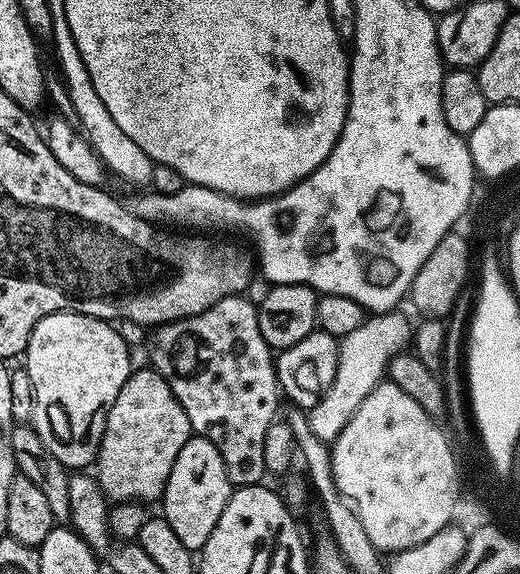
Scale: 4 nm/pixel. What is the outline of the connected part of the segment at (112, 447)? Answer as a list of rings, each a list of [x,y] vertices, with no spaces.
[[[135,369],[124,388],[120,388],[120,396],[116,396],[108,412],[98,449],[96,477],[107,499],[114,504],[150,504],[153,498],[154,501],[161,499],[172,464],[176,464],[180,448],[184,448],[186,441],[192,437],[188,416],[184,408],[180,408],[172,388],[168,388],[166,381],[155,370],[145,369]]]

